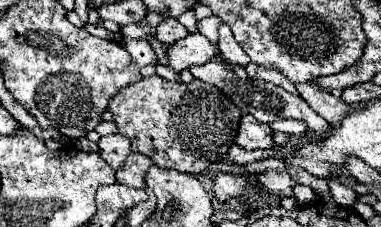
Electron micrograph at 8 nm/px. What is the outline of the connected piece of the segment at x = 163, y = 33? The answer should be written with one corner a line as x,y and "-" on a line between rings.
168,17
164,19
158,27
156,27
156,37
162,41
162,43
176,43
178,39
186,37
188,31
184,25
178,23
178,19
174,17

